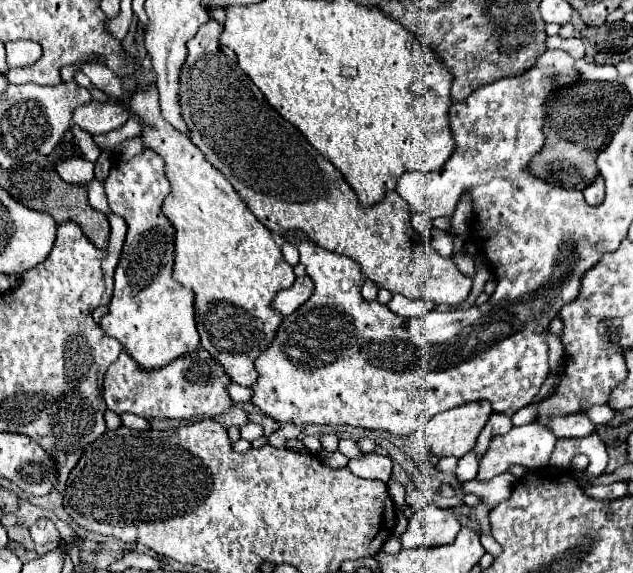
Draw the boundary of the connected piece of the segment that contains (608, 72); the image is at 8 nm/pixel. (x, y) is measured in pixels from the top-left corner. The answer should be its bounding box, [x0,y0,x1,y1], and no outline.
[575,58,617,80]

